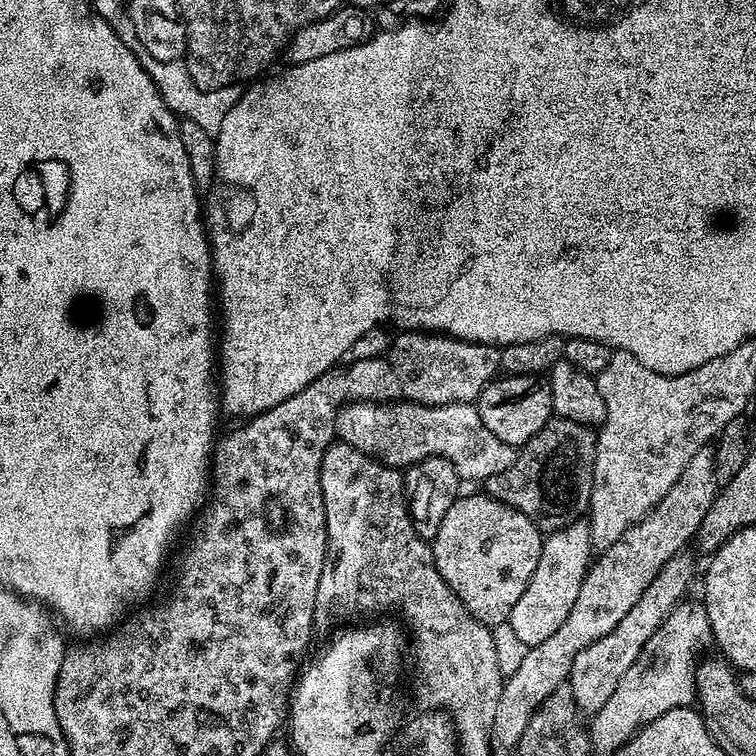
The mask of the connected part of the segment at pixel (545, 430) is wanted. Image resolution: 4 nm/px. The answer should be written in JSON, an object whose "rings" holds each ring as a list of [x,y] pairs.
{"rings":[[[553,418],[517,451],[514,462],[486,482],[487,495],[526,514],[545,533],[565,528],[587,513],[594,482],[597,433],[587,424]]]}

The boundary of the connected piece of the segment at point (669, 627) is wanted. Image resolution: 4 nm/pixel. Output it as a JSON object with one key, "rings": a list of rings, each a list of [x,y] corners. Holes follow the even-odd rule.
{"rings":[[[682,600],[654,633],[639,660],[620,680],[604,706],[591,717],[586,731],[592,752],[615,754],[640,728],[672,709],[689,707],[696,697],[696,650],[709,643],[712,627],[703,601]],[[591,722],[591,724],[590,724]]]}

